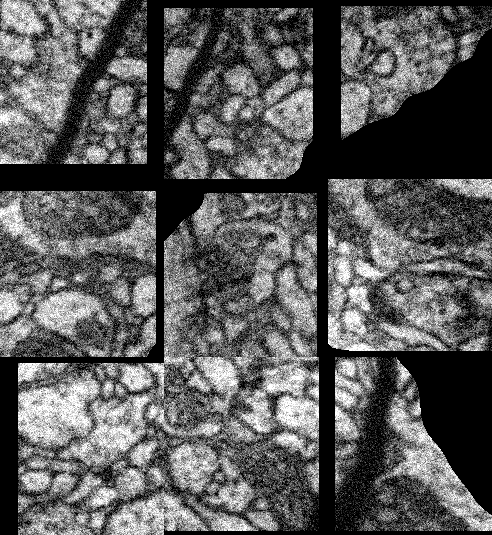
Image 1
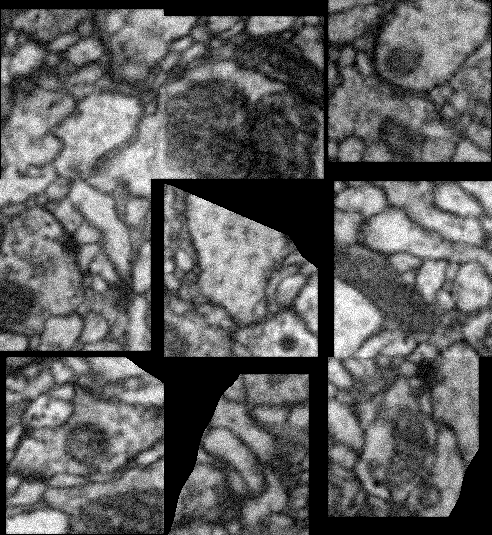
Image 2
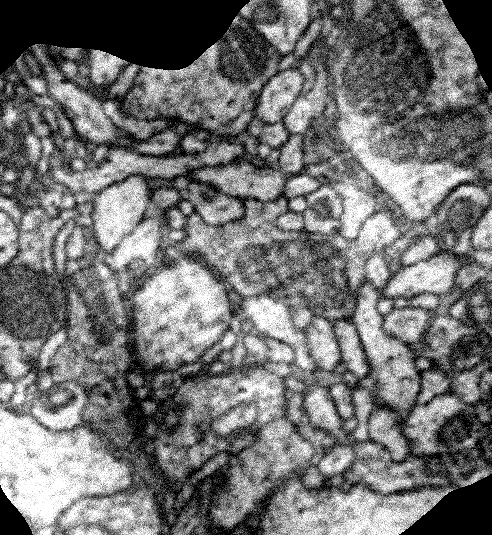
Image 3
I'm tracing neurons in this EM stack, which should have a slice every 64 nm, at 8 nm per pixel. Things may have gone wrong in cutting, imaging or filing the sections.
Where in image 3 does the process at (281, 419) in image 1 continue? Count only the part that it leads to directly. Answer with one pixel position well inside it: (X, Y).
(487, 234)

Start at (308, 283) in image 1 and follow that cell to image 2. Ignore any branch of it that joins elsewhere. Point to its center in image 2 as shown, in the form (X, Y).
(346, 458)

